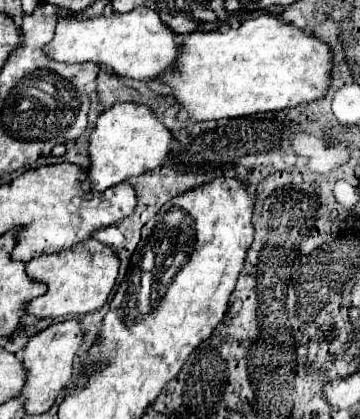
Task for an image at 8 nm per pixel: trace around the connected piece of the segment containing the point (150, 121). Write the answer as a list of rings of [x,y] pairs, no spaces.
[[[122,102],[104,110],[88,138],[88,180],[90,190],[104,192],[110,186],[116,186],[132,176],[140,176],[146,170],[152,170],[168,158],[168,144],[172,134],[146,106]]]

